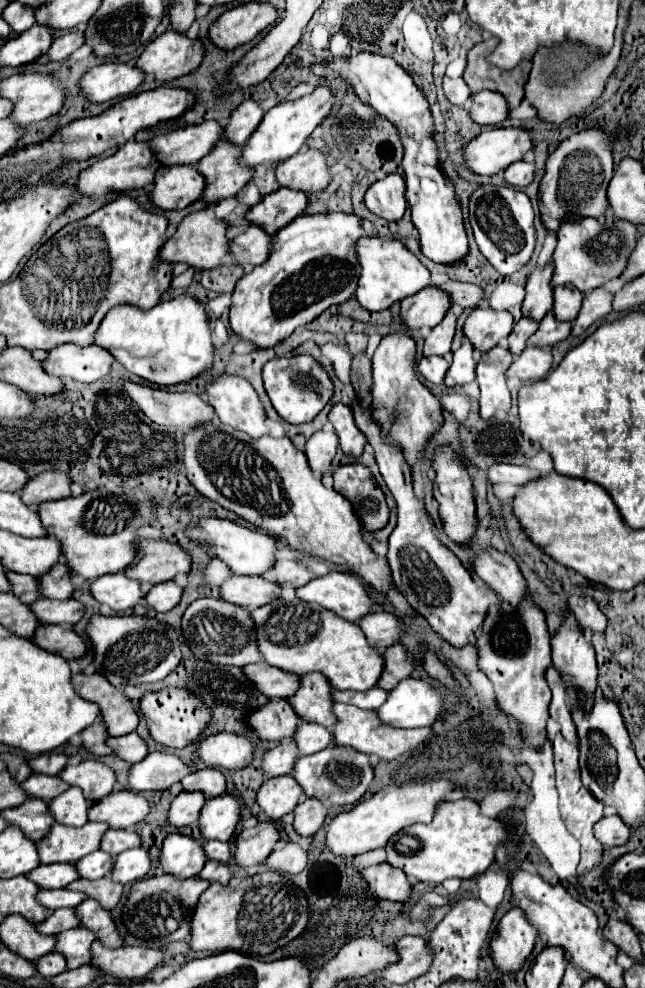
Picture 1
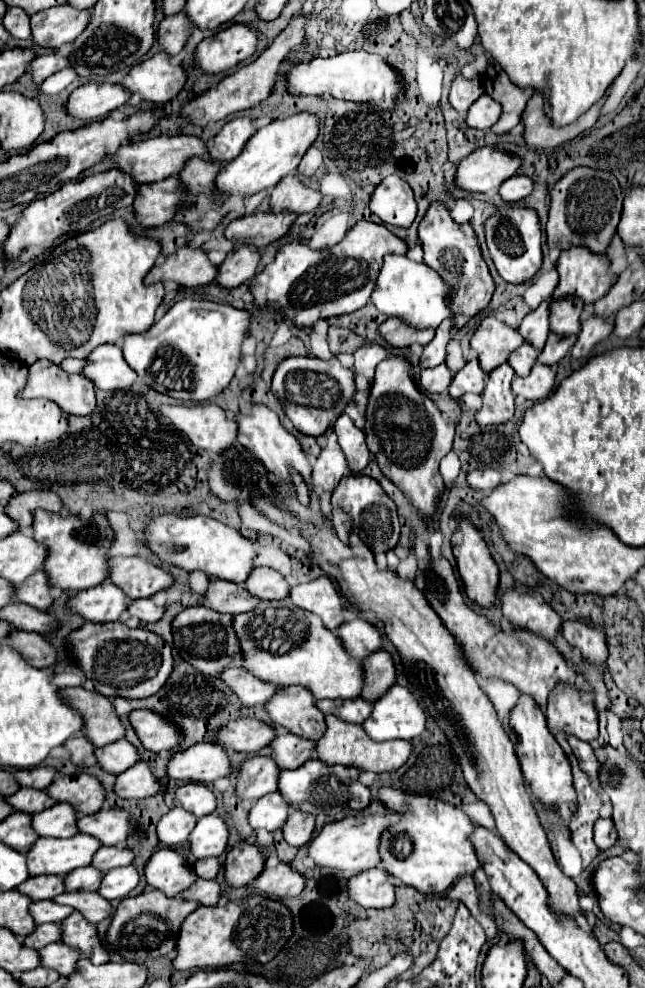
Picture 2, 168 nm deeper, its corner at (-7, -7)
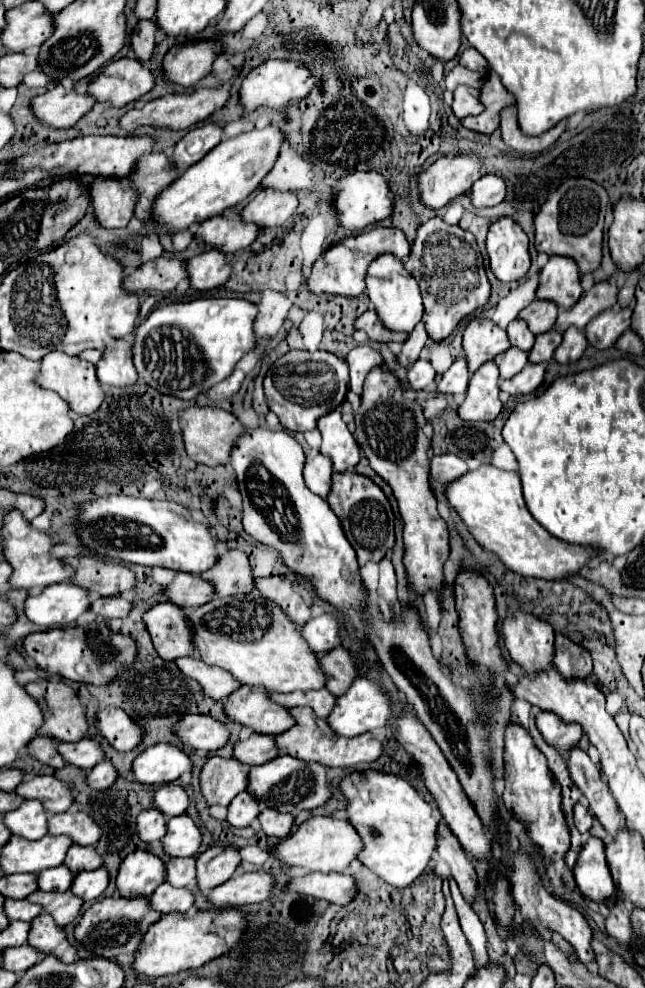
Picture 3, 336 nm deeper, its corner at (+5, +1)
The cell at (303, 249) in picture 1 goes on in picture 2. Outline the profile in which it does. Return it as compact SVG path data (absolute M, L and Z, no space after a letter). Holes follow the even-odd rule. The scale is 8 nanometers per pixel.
M359 221L341 243L329 249L313 249L305 239L291 239L279 247L275 259L249 281L255 307L267 311L273 303L281 305L281 315L297 327L311 327L319 319L329 319L361 309L375 287L383 257L387 253L405 253L407 245L383 225Z

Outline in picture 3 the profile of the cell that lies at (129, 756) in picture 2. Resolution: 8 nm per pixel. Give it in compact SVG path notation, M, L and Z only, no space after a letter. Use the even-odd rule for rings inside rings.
M87 737L75 743L59 743L57 751L65 759L67 765L75 765L79 769L91 769L93 765L103 761L101 745Z

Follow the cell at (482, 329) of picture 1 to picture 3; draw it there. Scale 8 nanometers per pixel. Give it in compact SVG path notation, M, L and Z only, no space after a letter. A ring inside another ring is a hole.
M475 317L463 333L463 349L471 373L475 373L485 361L495 359L495 355L507 351L509 347L511 345L507 333L491 319Z

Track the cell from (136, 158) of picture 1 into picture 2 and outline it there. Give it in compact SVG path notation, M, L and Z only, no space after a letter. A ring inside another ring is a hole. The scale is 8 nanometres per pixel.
M109 169L103 173L89 175L81 181L69 181L59 191L47 195L45 199L37 199L29 203L13 231L9 233L9 241L5 241L5 255L9 255L11 263L25 263L41 253L45 253L53 241L63 233L83 233L89 223L111 215L121 207L131 207L137 197L137 183L129 173L121 169Z

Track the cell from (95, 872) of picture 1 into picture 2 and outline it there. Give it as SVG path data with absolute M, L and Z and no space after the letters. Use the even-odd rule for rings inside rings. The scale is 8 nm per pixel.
M81 867L77 871L71 871L65 877L65 885L67 891L97 891L101 881L103 881L103 871L95 869L95 867Z

